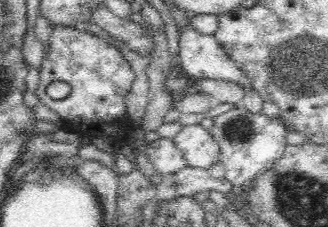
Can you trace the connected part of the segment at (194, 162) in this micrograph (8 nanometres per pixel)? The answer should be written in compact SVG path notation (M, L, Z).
M200 124L183 126L173 137L174 144L182 151L188 166L208 170L218 162L219 146L208 129Z

